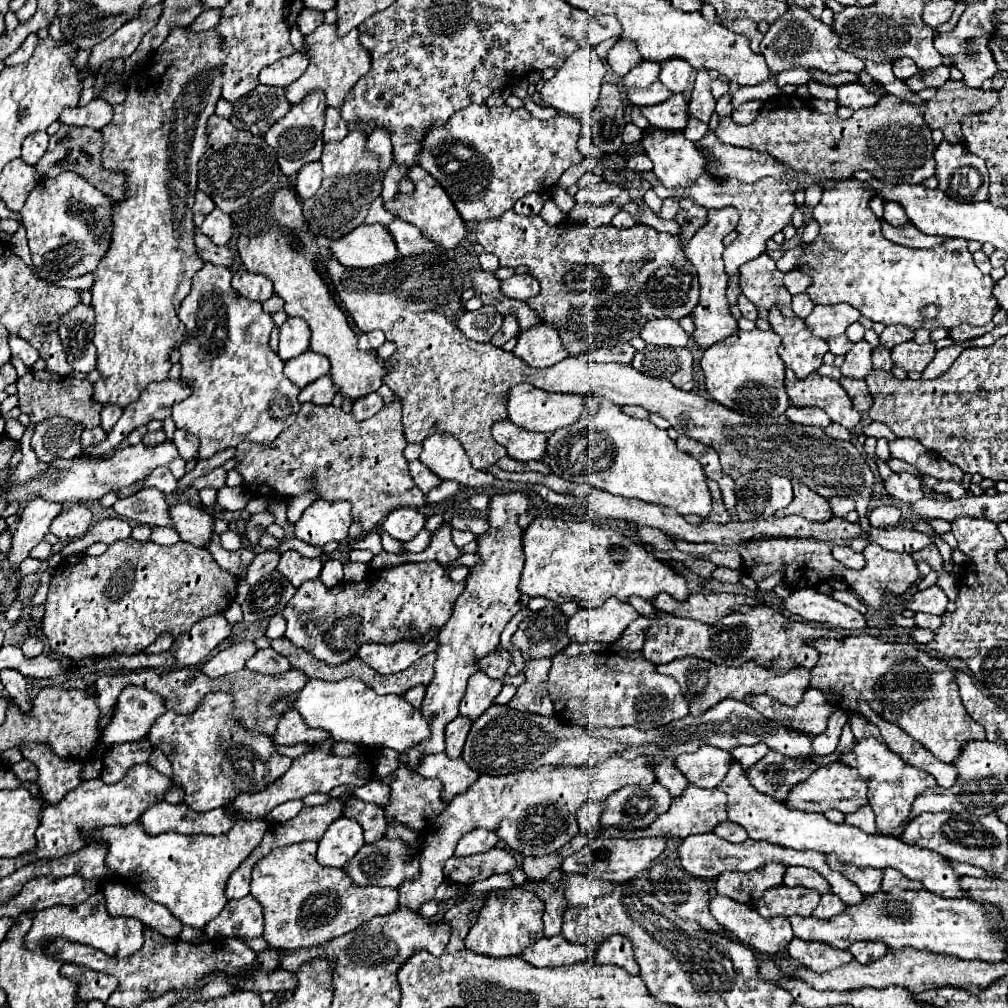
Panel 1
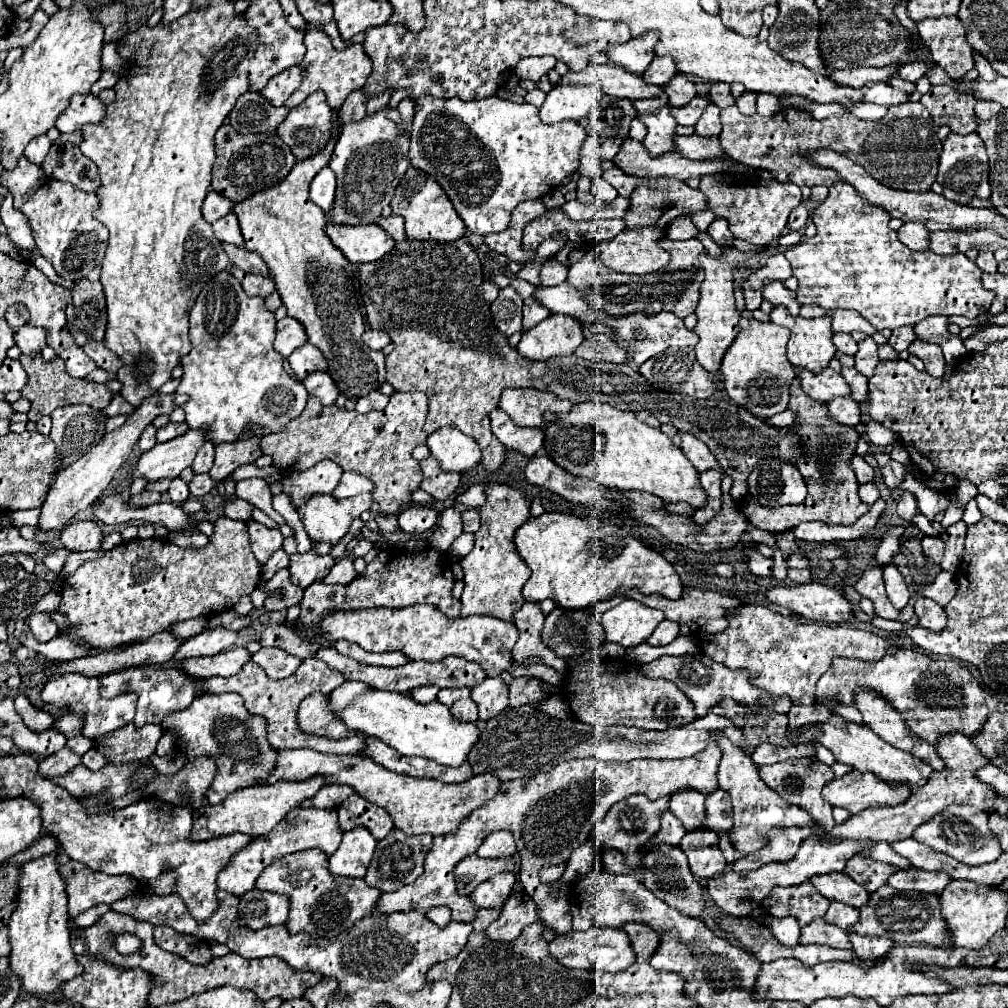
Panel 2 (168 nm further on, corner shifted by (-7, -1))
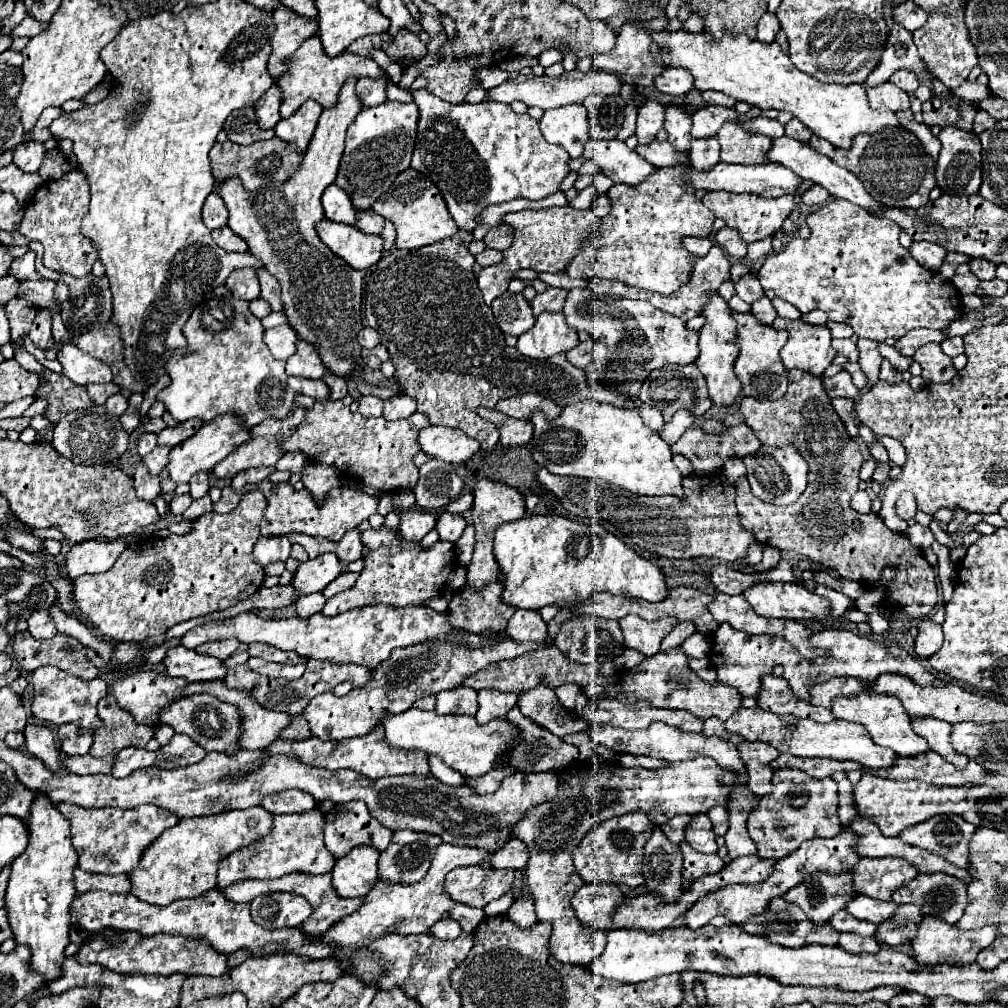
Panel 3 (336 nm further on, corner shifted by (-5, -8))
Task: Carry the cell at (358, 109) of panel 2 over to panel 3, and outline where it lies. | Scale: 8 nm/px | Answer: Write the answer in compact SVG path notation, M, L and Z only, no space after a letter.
M361 78L355 86L355 92L357 92L357 98L361 100L361 106L363 108L371 108L371 106L377 106L381 102L387 100L385 96L385 80L373 80L373 78Z

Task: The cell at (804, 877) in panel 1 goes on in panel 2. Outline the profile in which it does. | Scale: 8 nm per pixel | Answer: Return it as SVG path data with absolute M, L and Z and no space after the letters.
M829 873L829 875L821 875L821 877L813 877L809 881L829 901L835 899L839 903L845 903L845 905L851 905L857 909L863 907L865 903L869 903L871 893L865 891L865 887L861 887L859 883L855 883L853 879L849 879L843 873Z

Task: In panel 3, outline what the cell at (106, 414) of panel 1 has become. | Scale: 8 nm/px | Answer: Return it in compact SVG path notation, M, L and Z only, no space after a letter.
M115 394L105 402L105 408L107 408L107 412L111 412L115 416L121 416L127 410L127 398L121 396L121 394Z

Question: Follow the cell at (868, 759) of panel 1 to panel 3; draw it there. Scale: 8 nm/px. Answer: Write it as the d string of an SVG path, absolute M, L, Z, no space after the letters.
M739 708L727 722L725 728L729 732L741 734L745 740L761 740L775 746L781 754L793 756L807 756L807 758L833 758L833 760L851 760L861 764L867 770L889 770L897 762L897 754L891 748L883 748L871 740L865 726L847 722L847 720L833 720L831 724L819 724L813 720L797 720L793 730L785 728L781 718L773 712L761 708Z

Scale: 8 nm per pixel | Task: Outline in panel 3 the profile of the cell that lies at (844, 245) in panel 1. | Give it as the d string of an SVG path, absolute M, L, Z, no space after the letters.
M831 198L829 204L807 214L807 226L811 228L807 240L795 236L783 252L769 256L759 270L761 286L765 290L771 288L779 298L791 302L801 314L823 310L829 320L849 324L859 338L871 338L877 342L885 342L887 338L897 340L911 328L943 330L947 322L963 316L961 294L957 288L949 280L943 280L941 274L923 270L915 258L911 258L909 250L899 244L901 228L897 222L871 216L861 206L847 200Z

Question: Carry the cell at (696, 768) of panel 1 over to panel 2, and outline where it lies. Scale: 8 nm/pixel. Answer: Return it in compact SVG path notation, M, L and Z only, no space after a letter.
M714 743L705 747L705 751L689 757L689 759L675 759L675 761L657 761L657 759L635 759L631 763L605 763L605 761L597 761L593 757L587 759L571 759L571 761L563 761L557 767L553 767L549 773L541 773L537 777L529 777L529 779L513 779L501 785L501 791L495 795L495 799L491 799L485 807L479 807L477 811L473 811L459 827L457 833L447 833L447 835L439 835L433 839L433 847L425 859L425 871L423 875L411 883L401 887L395 893L381 893L381 899L377 901L377 915L391 915L391 913L401 913L401 911L429 911L433 907L445 905L453 911L453 921L465 921L471 923L473 917L477 917L477 905L473 905L473 901L469 897L459 897L455 893L455 877L453 877L453 867L467 855L473 855L477 851L477 847L483 843L483 839L497 829L507 829L515 835L515 843L521 855L521 871L519 871L519 881L525 887L525 893L537 903L537 911L541 921L555 931L557 937L561 935L569 935L569 931L573 931L571 927L571 913L569 913L569 887L561 887L559 895L551 895L551 887L553 883L543 883L539 879L539 871L547 865L567 865L571 853L583 845L591 833L591 829L605 817L605 813L609 811L611 805L619 803L621 799L627 799L629 795L635 793L643 793L649 799L657 801L661 797L671 797L677 791L683 789L695 789L699 793L713 793L719 789L717 781L717 767L721 760L722 752L719 746Z

